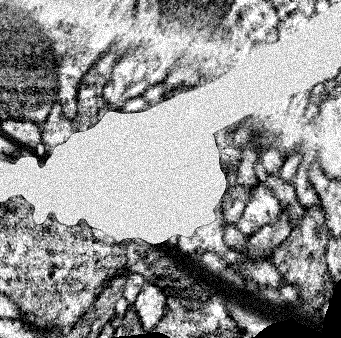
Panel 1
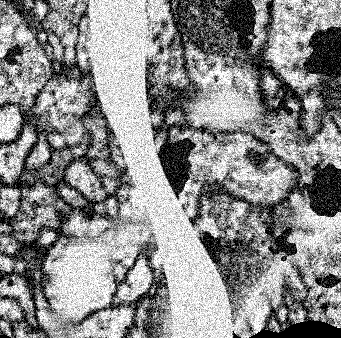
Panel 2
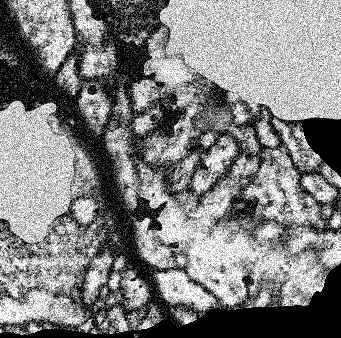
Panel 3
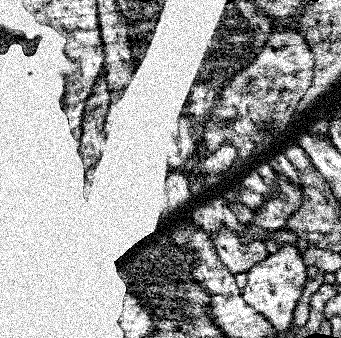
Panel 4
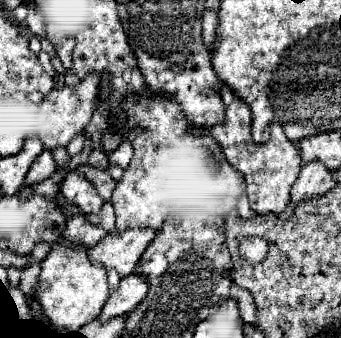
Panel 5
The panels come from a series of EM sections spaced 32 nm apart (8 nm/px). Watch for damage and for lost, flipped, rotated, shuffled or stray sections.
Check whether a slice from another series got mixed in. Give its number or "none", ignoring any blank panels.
none

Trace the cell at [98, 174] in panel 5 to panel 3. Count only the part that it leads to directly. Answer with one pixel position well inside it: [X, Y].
[179, 175]

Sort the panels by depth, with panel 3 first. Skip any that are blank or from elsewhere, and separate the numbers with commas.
3, 4, 1, 2, 5

